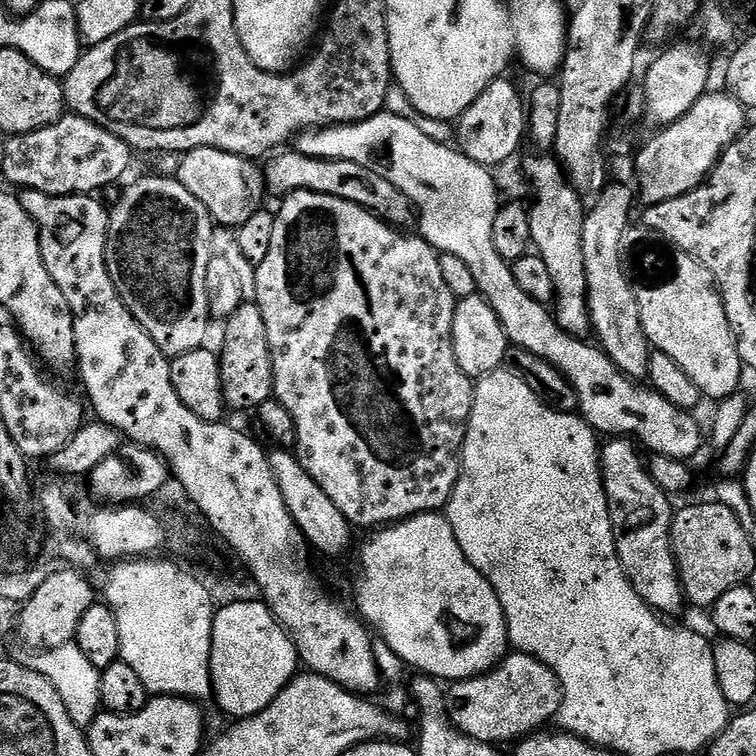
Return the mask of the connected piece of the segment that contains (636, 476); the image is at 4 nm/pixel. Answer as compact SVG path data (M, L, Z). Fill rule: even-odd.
M612 438L607 443L600 449L600 473L622 570L634 590L638 590L642 602L651 606L653 612L672 618L675 612L686 608L670 539L674 504L651 477L645 457L640 457L641 449L631 439Z

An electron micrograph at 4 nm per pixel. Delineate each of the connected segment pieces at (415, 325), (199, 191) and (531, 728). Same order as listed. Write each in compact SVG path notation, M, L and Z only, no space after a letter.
M295 192L292 196L283 197L281 204L284 205L281 206L280 212L275 213L276 221L274 222L274 232L271 235L270 251L267 252L262 263L255 265L254 302L260 307L262 318L266 322L266 338L270 346L272 369L274 370L274 386L272 387L274 399L290 412L290 418L294 420L294 430L296 431L294 455L296 459L300 461L302 470L306 470L306 474L310 474L310 478L314 478L314 482L318 482L318 486L322 486L322 490L326 490L326 498L330 498L330 502L334 502L334 506L338 506L338 510L342 510L342 514L347 518L349 524L357 529L375 530L390 524L397 524L400 520L408 520L423 512L440 512L452 496L456 479L460 476L460 453L464 451L464 436L468 433L468 419L472 413L472 403L476 393L473 377L466 375L458 366L458 360L454 358L452 331L454 330L454 310L457 298L454 294L450 294L450 286L446 286L446 281L442 278L441 253L437 252L423 236L419 234L404 236L408 234L397 230L384 220L379 220L362 206L354 206L354 202L346 202L342 198L313 192Z
M192 148L183 153L179 160L180 165L174 171L175 179L186 186L186 190L190 190L202 206L206 206L213 225L220 227L221 224L224 228L235 230L246 222L246 218L258 214L265 207L264 173L255 159L217 148Z
M515 650L509 651L508 655L489 672L483 672L481 676L475 676L469 680L457 680L446 692L448 718L456 731L462 736L469 736L471 740L493 746L504 746L507 740L519 742L525 736L531 736L545 726L551 725L563 701L562 686L554 670L550 670L538 658Z

